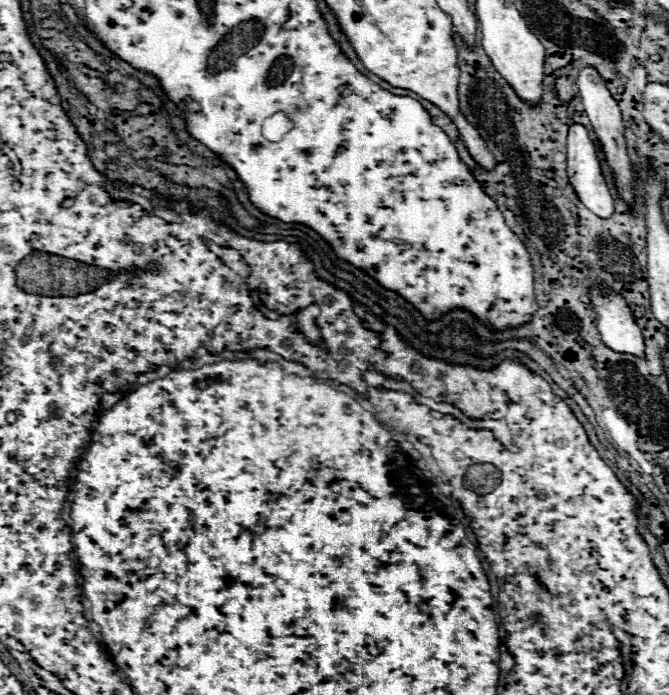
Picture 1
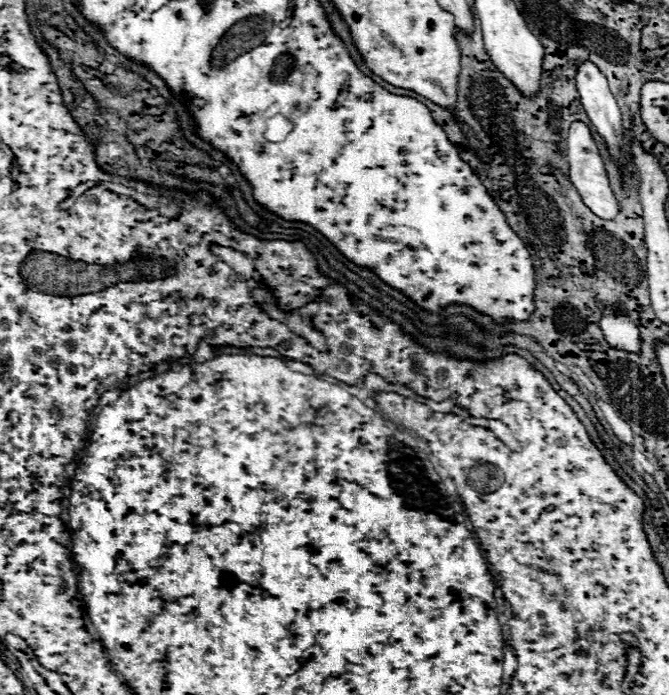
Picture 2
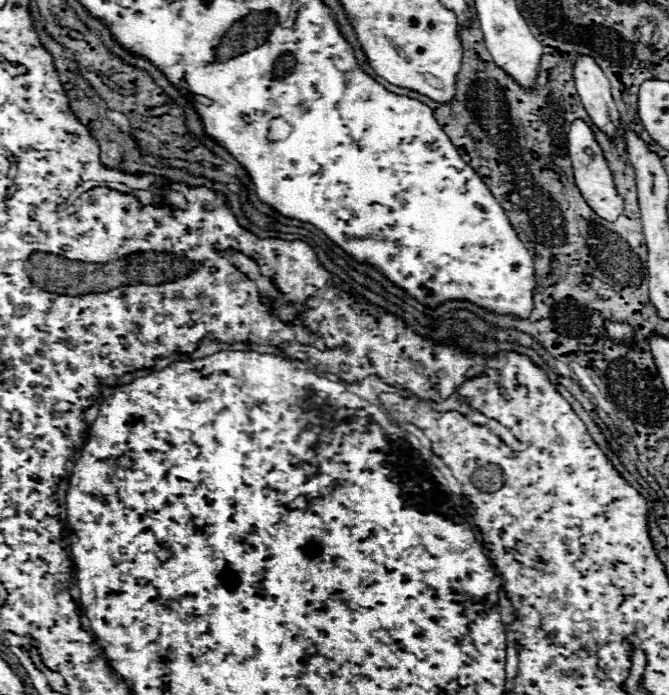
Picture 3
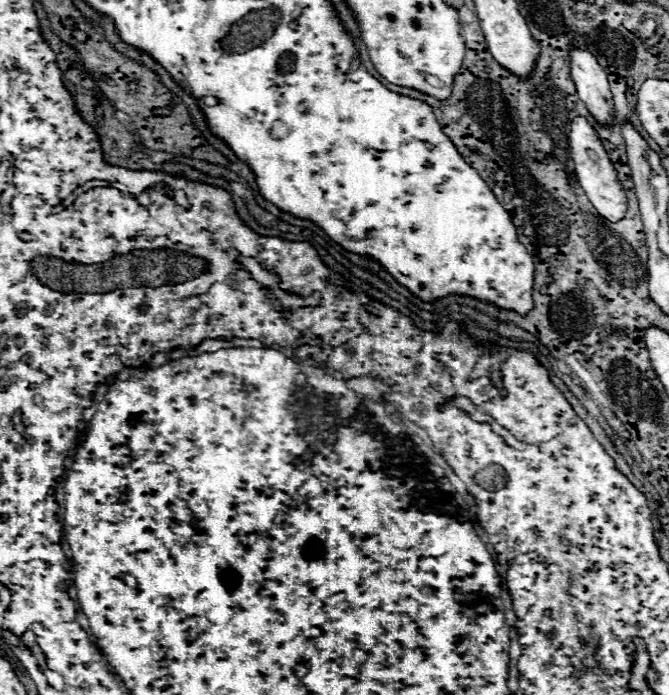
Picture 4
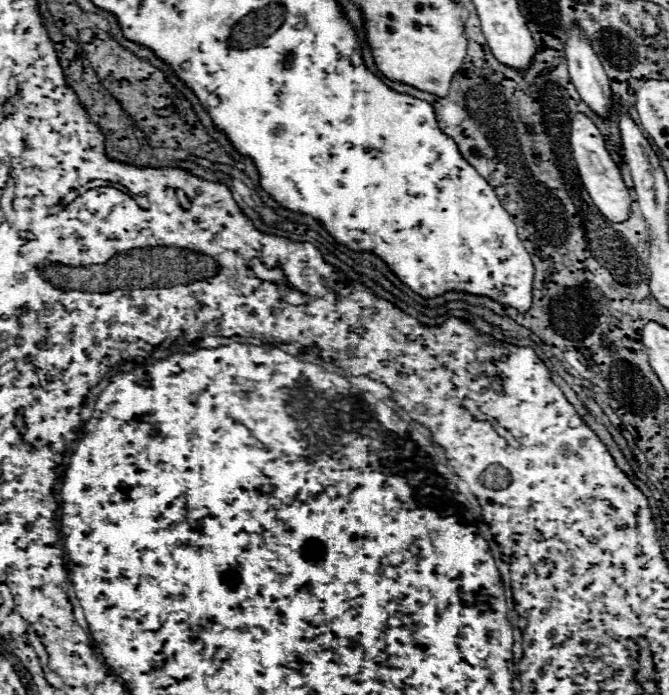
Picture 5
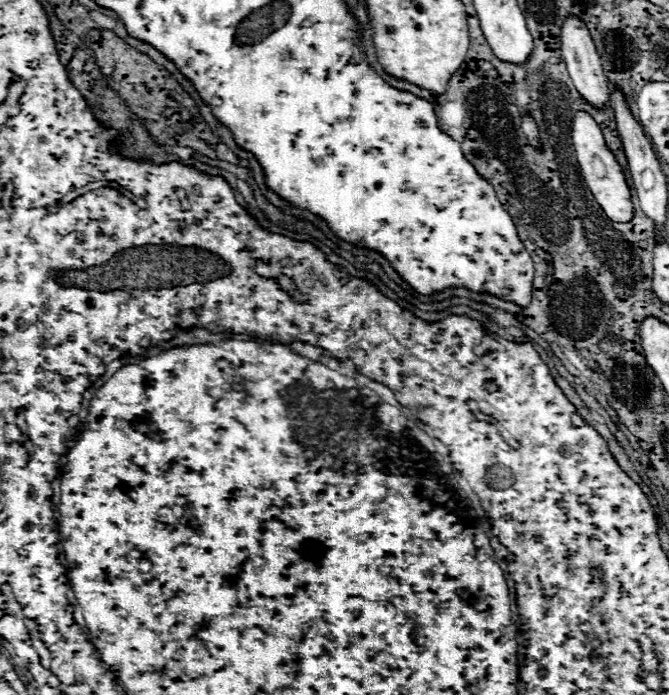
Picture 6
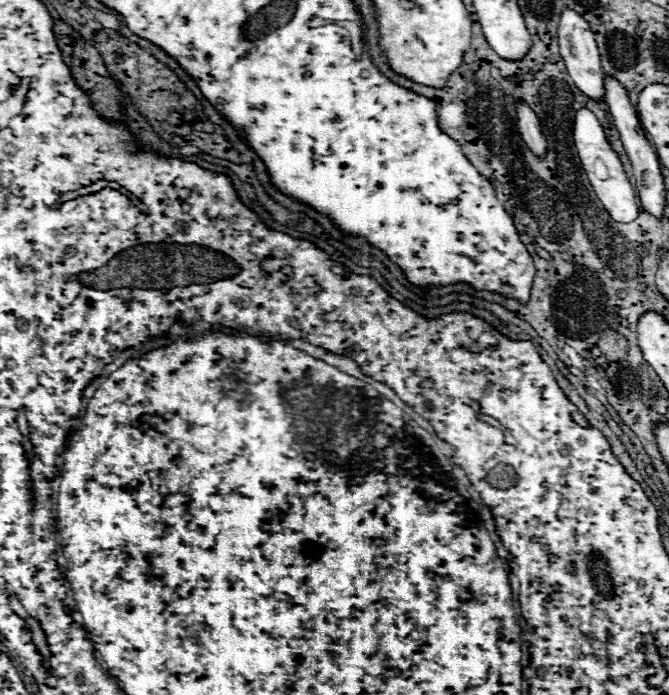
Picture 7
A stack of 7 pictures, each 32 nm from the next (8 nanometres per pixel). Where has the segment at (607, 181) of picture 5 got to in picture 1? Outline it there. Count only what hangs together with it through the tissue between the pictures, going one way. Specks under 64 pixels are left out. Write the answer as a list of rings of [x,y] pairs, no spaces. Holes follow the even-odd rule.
[[[580,124],[570,126],[566,148],[568,148],[566,172],[568,172],[568,180],[570,180],[570,184],[574,188],[574,192],[578,192],[578,198],[582,200],[582,204],[586,204],[586,208],[590,208],[596,216],[610,218],[612,212],[614,212],[614,198],[612,198],[612,194],[608,190],[608,184],[604,180],[600,160],[598,160],[598,154],[596,154],[596,146],[592,144],[592,140],[588,136],[588,130],[584,126],[580,126]]]

